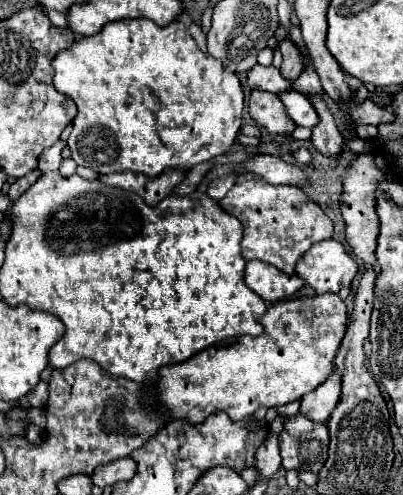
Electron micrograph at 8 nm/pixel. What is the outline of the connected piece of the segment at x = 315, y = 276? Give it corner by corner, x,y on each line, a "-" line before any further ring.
333,238
311,246
295,268
295,274
313,286
317,294
333,292
341,296
341,300
349,296
357,272
357,262
347,254
345,246

